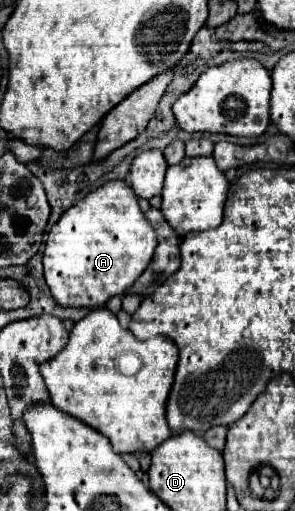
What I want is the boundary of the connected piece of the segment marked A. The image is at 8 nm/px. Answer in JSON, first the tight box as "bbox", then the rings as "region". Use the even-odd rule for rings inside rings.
{"bbox":[43,179,157,307],"region":[[[121,179],[107,181],[99,189],[77,201],[73,207],[69,207],[49,231],[43,251],[45,283],[55,303],[61,307],[103,307],[111,297],[121,297],[139,279],[139,275],[149,265],[157,243],[157,233],[141,211],[135,191]]]}

